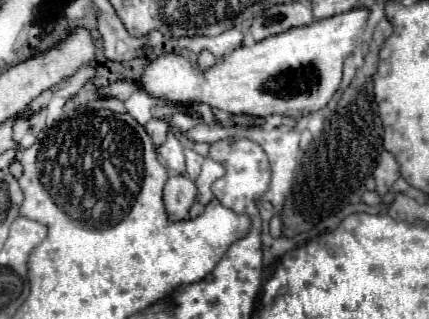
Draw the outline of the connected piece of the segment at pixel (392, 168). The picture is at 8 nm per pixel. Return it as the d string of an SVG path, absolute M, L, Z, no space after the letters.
M384 151L378 161L378 167L374 169L376 183L394 183L398 177L400 177L400 171L394 157L388 151Z

